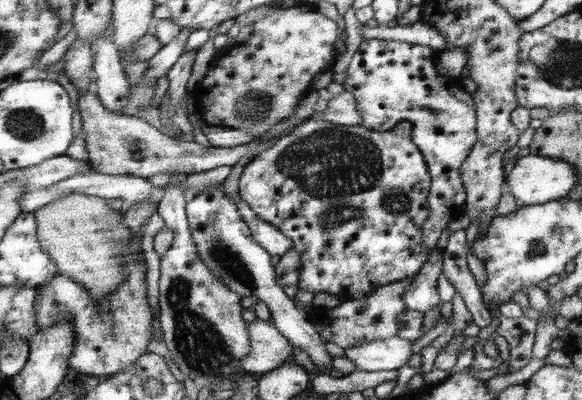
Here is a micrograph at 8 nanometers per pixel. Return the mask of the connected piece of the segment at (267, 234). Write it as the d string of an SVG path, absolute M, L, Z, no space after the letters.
M243 199L236 201L237 209L248 222L249 229L256 242L259 242L272 255L285 255L291 250L292 242L271 222L259 217L256 211Z

